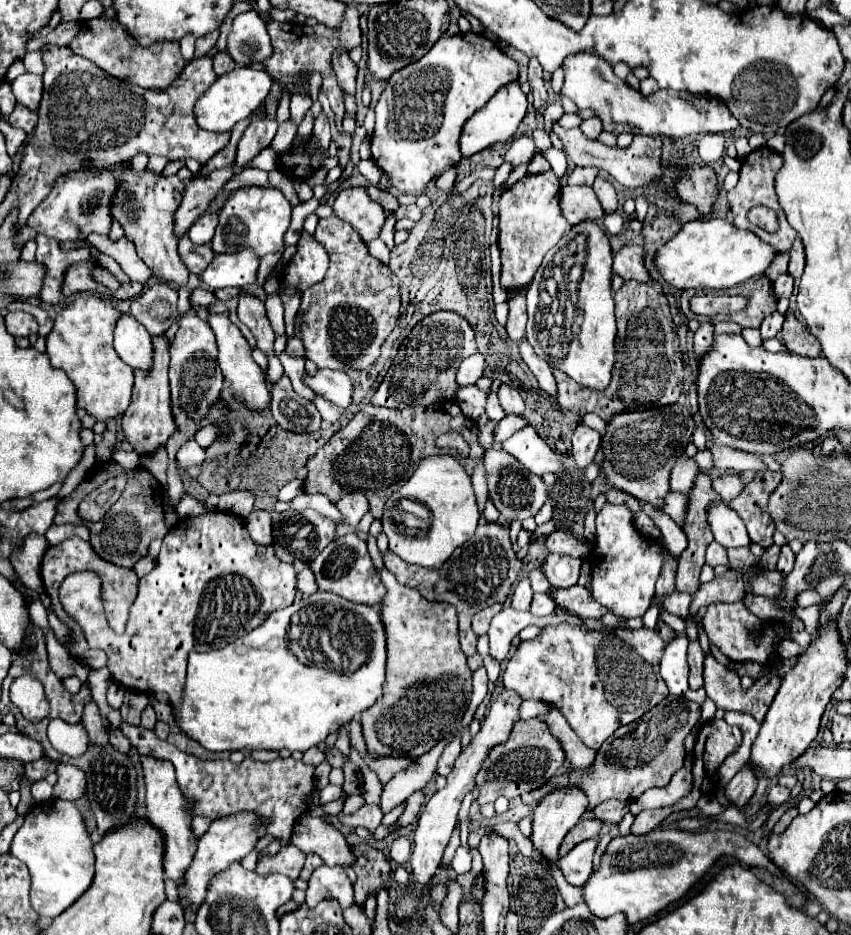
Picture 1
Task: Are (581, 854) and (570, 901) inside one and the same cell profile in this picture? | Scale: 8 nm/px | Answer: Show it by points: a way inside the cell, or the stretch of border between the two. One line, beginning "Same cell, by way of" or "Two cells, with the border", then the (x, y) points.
Two cells, with the border (557, 862), (558, 867), (562, 870), (564, 879), (574, 887), (582, 887)

